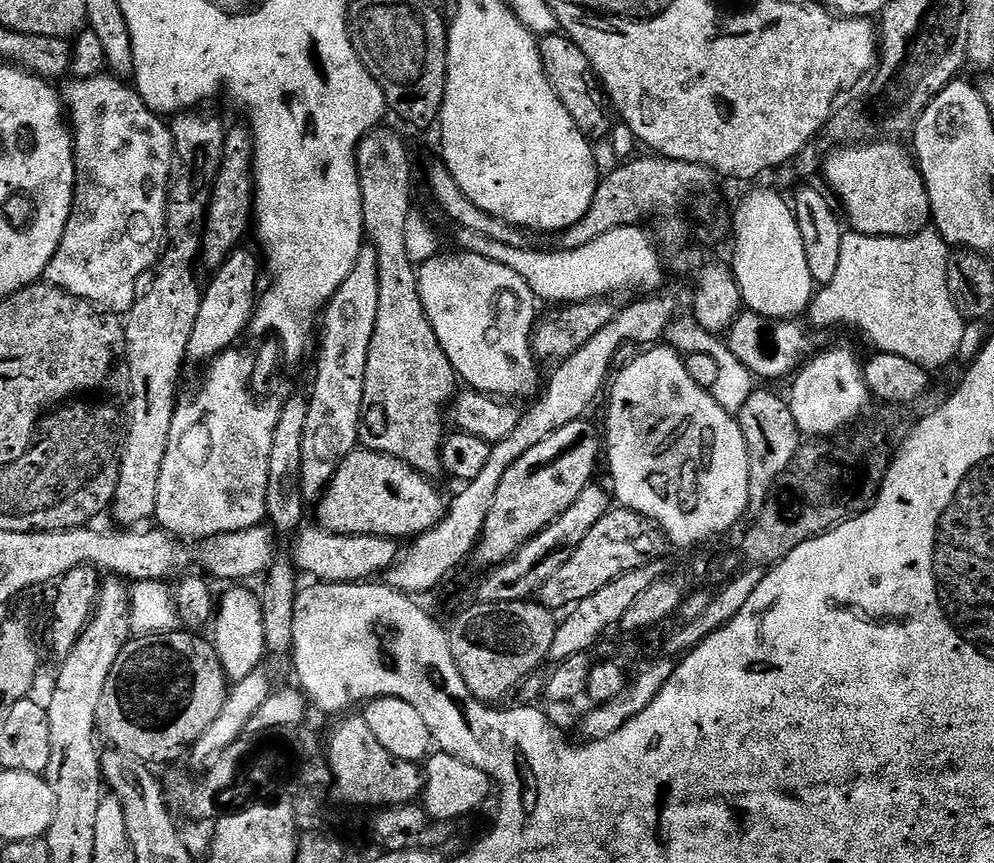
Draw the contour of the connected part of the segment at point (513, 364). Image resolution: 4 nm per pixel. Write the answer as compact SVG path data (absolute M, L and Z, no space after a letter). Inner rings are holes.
M456 250L453 256L444 255L437 254L431 256L425 264L419 265L420 297L422 298L422 306L426 310L426 318L430 318L430 326L434 326L434 334L438 334L438 342L442 346L442 350L446 350L446 358L450 358L457 377L463 383L465 380L468 383L465 385L473 392L486 392L489 396L497 398L516 398L512 396L532 395L532 397L535 397L542 388L542 376L540 380L541 365L537 361L535 352L532 351L532 329L536 327L538 319L538 311L536 312L538 301L536 295L530 290L530 286L526 286L526 282L521 276L514 274L514 270L510 270L510 266L502 266L498 262L490 262L490 258L482 258L478 254L463 250Z

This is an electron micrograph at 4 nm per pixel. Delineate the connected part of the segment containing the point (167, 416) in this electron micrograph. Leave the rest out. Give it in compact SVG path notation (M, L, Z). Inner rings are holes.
M189 110L175 117L176 121L171 121L170 127L172 137L176 143L176 159L178 161L178 171L175 173L174 179L168 189L168 231L166 233L166 243L163 253L154 269L156 277L152 280L152 285L148 288L148 293L141 295L136 303L128 309L126 319L124 320L124 337L126 338L126 346L128 347L128 363L126 371L128 374L128 382L130 385L130 399L126 409L126 435L124 436L124 453L122 454L122 466L120 467L120 477L118 478L118 486L116 487L116 497L112 499L110 516L117 520L119 527L124 530L132 530L143 520L151 521L156 514L158 506L158 477L162 474L162 458L166 458L166 446L170 442L170 426L174 422L174 414L176 413L176 405L178 403L178 395L176 391L180 388L180 371L186 368L188 358L188 339L194 330L194 318L198 318L198 306L202 295L202 284L196 281L196 268L198 269L198 257L200 255L200 233L204 227L204 219L208 213L208 203L212 197L212 187L216 182L216 175L220 169L222 162L222 150L224 149L224 138L226 135L226 124L223 124L216 116L203 116L200 110Z

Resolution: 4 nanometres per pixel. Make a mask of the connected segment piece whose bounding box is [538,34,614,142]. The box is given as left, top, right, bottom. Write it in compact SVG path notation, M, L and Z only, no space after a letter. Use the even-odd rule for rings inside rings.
M566 34L542 36L539 37L538 43L546 78L550 86L554 86L554 94L558 94L570 118L574 118L574 126L578 126L578 130L582 130L582 134L590 142L597 142L596 140L602 139L604 135L605 139L614 128L613 113L599 79L594 78L590 58L586 58L586 54L582 54L580 47Z

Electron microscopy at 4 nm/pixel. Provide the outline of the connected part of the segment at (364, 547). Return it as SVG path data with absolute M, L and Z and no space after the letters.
M319 526L301 527L295 533L296 545L290 556L301 573L309 572L312 578L330 584L354 584L368 582L379 574L387 573L396 563L397 541L391 536L343 536L326 532Z

